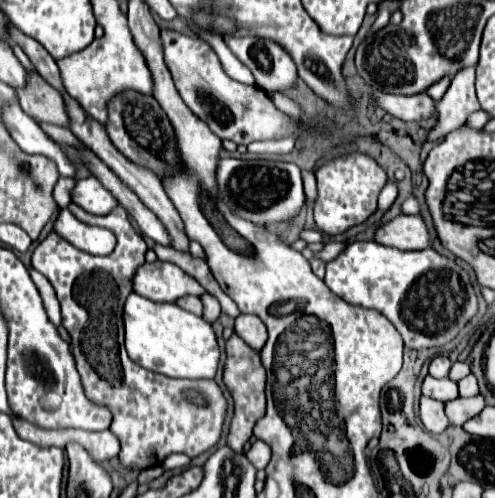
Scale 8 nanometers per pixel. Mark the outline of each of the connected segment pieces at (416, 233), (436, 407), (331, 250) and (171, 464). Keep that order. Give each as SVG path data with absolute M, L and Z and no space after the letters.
M402 214L382 224L374 234L374 242L398 250L430 248L430 236L424 220L420 216L402 216Z
M422 396L420 398L420 420L424 424L424 428L432 434L440 434L448 428L448 418L444 416L444 404L436 402L432 398Z
M330 241L325 244L324 249L321 252L315 253L315 255L323 261L329 262L330 260L336 258L336 256L338 256L345 247L345 243Z
M172 454L164 460L162 464L166 470L174 470L174 468L188 468L190 466L190 458L184 454Z

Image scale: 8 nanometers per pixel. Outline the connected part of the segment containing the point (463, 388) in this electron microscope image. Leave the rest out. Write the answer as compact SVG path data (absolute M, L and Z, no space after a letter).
M468 374L466 378L462 378L458 382L458 392L460 392L460 396L476 396L478 394L478 384L476 384L474 374Z

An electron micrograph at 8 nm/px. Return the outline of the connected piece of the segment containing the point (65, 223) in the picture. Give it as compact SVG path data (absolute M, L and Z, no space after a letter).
M68 208L60 210L56 222L54 222L54 232L68 240L72 246L78 250L84 250L88 254L108 254L116 246L116 238L110 230L88 226L80 220L76 220Z

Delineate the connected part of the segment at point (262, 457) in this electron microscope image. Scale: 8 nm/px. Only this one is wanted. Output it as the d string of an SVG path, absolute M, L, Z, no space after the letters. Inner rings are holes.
M256 440L256 442L252 444L252 448L246 452L246 456L248 456L248 460L254 464L256 470L262 470L262 468L266 468L266 464L270 462L270 446L264 444L262 440Z

